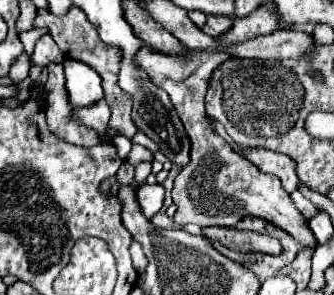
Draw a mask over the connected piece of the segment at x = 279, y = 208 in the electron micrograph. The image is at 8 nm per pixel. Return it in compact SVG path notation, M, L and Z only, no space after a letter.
M144 47L138 53L138 65L150 75L154 85L158 85L170 95L170 101L176 107L178 117L182 119L186 133L192 139L190 163L184 171L180 171L172 189L172 199L178 207L174 213L174 223L196 223L200 227L234 227L238 219L254 215L272 221L272 225L276 225L278 229L288 231L288 235L292 235L302 245L302 249L312 249L316 245L316 237L308 227L308 219L296 209L288 193L282 189L280 179L276 175L262 173L252 161L236 153L212 129L208 121L208 115L204 111L208 79L224 59L228 59L228 53L224 55L224 51L196 53L186 49L184 53L180 53L180 57L168 57L166 53L156 53Z

